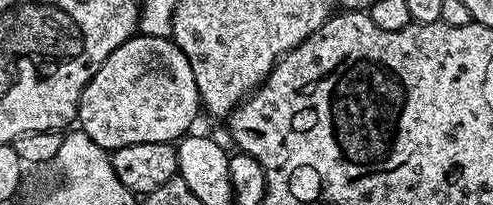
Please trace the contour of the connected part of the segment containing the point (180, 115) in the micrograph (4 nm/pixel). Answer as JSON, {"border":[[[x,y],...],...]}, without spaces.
{"border":[[[136,33],[126,39],[97,69],[97,73],[85,85],[79,98],[78,126],[97,145],[113,152],[125,145],[142,143],[175,143],[192,130],[195,118],[201,115],[201,104],[197,93],[197,81],[193,81],[193,69],[189,57],[181,53],[174,39],[153,37]]]}

